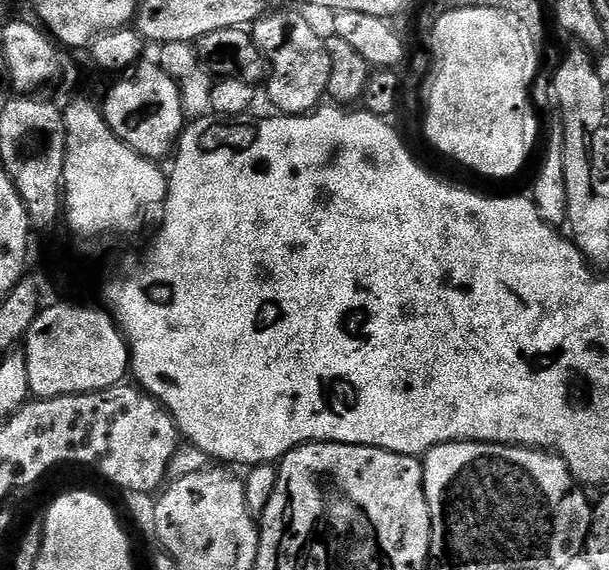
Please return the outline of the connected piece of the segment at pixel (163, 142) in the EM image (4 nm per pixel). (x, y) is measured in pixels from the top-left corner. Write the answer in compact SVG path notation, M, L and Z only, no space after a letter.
M143 61L130 72L131 79L123 79L111 87L111 92L101 99L101 110L109 129L117 133L141 157L163 161L176 150L185 126L181 93L169 77L159 68L158 62Z

